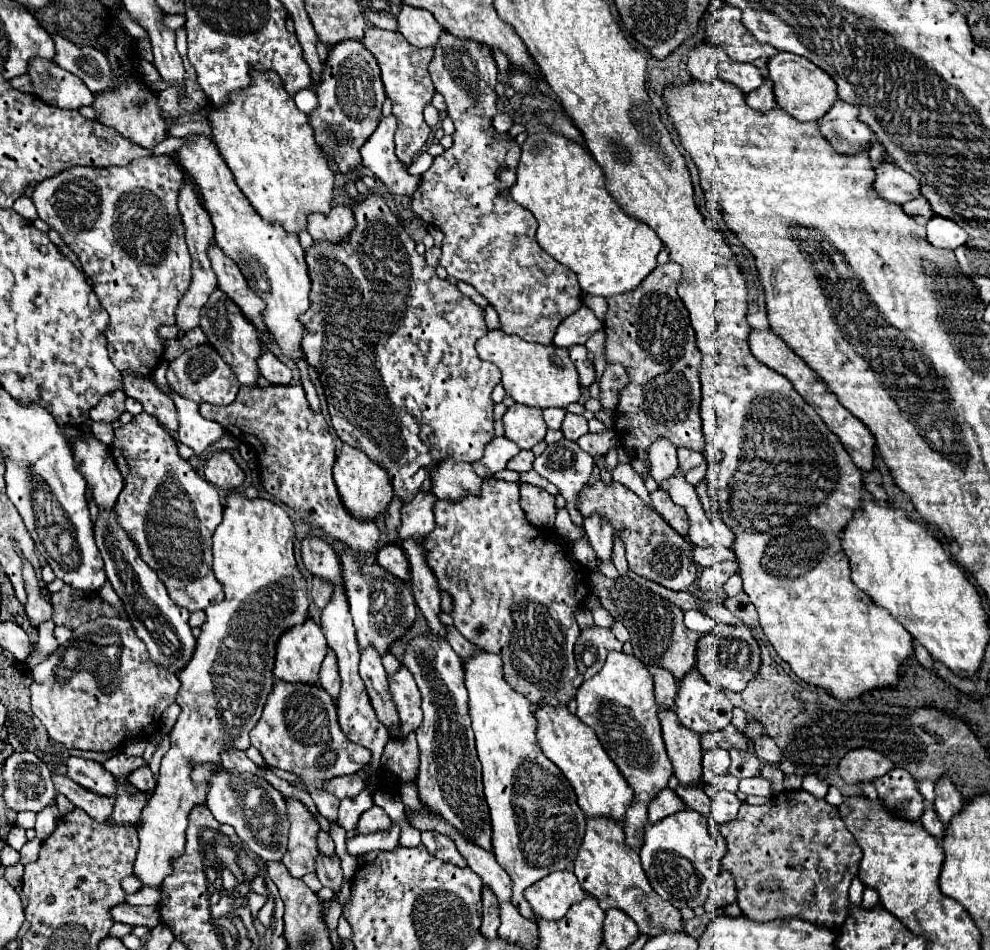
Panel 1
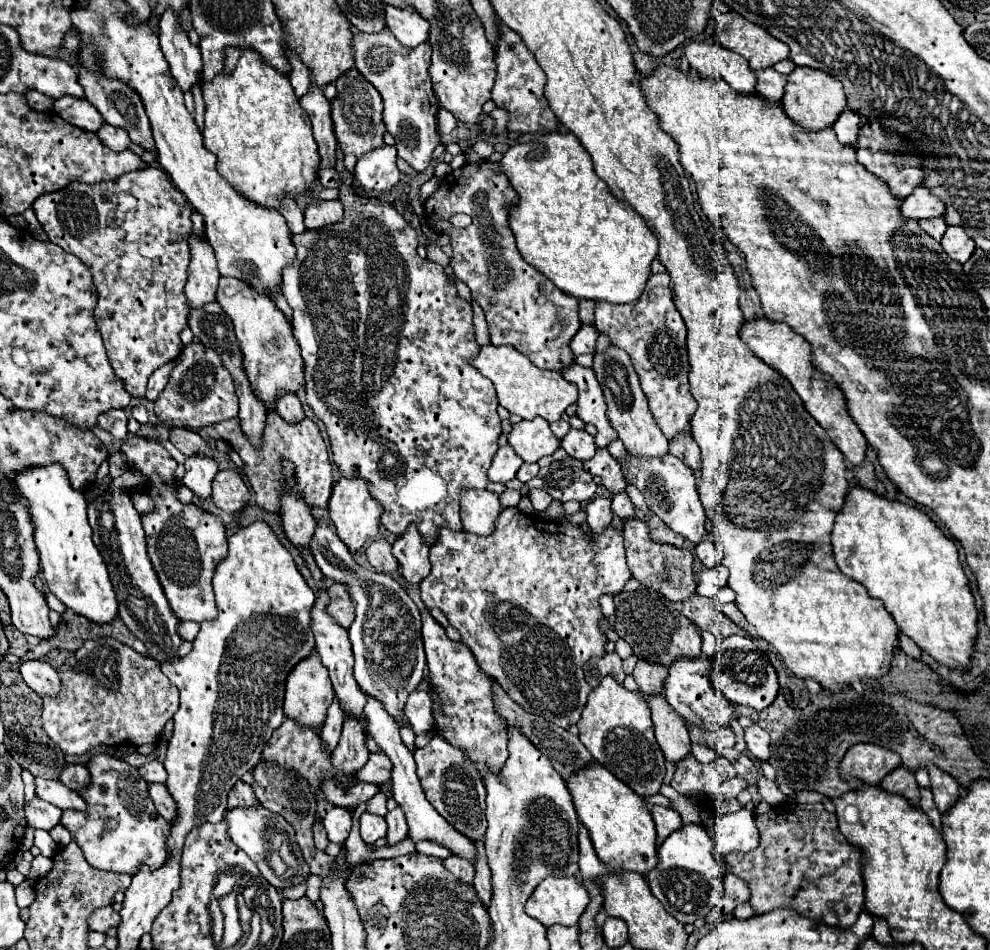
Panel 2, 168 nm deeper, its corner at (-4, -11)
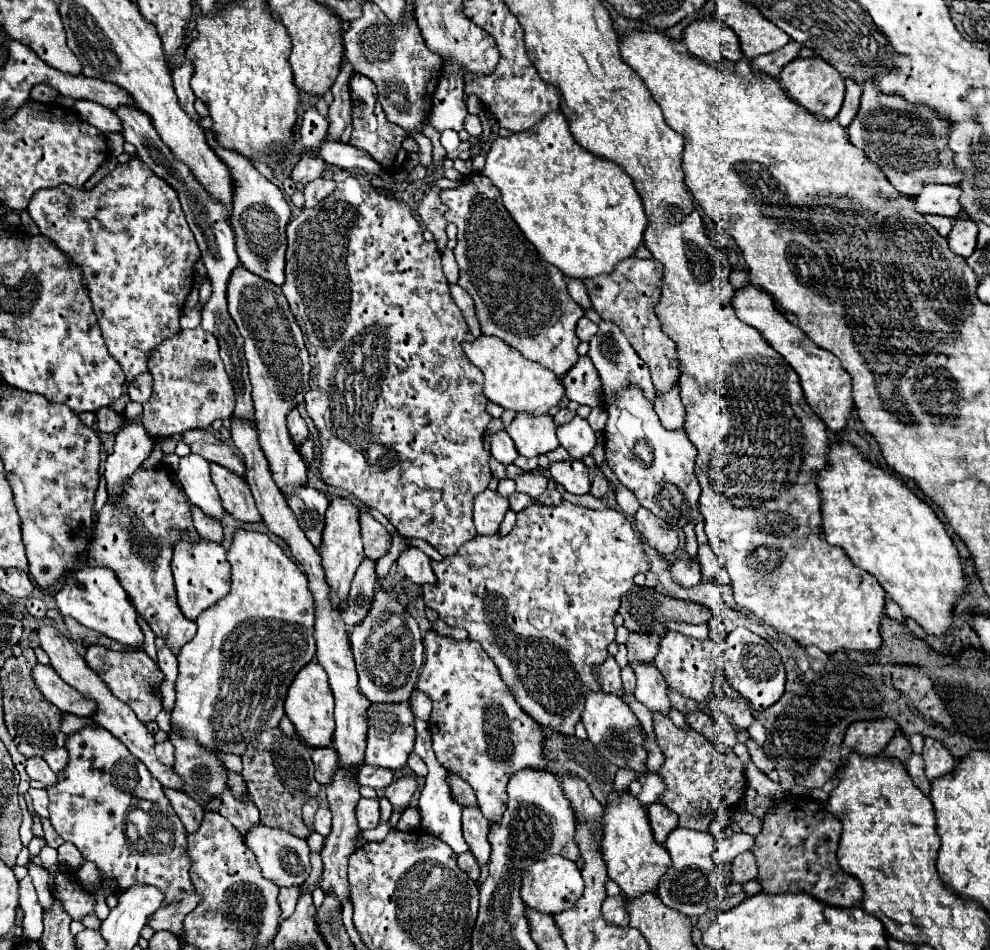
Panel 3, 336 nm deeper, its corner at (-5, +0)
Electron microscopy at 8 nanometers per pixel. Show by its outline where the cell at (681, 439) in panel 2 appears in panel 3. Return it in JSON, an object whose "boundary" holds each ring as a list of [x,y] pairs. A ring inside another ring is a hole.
{"boundary":[[[672,385],[672,389],[668,393],[656,393],[654,411],[658,413],[658,417],[666,429],[684,427],[684,405],[680,401],[676,385]]]}

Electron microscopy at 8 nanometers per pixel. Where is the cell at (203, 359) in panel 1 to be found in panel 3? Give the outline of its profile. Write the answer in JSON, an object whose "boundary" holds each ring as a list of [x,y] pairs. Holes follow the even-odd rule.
{"boundary":[[[202,327],[180,331],[156,345],[156,351],[152,349],[152,357],[148,357],[148,371],[154,383],[150,399],[142,405],[142,425],[154,441],[182,435],[188,429],[206,429],[214,419],[230,419],[232,383],[224,371],[216,337]]]}

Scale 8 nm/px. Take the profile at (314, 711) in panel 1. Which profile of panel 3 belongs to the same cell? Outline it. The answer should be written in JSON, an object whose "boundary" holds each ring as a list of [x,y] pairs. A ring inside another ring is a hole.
{"boundary":[[[410,701],[404,703],[372,703],[368,707],[368,747],[366,747],[366,765],[400,769],[406,765],[408,755],[414,749],[416,729],[412,729],[414,713]],[[378,719],[390,719],[390,725],[378,725]]]}

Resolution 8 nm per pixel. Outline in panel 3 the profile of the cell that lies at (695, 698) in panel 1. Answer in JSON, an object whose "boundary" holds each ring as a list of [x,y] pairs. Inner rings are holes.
{"boundary":[[[666,631],[666,635],[660,639],[660,649],[656,653],[654,665],[664,675],[666,683],[680,691],[684,697],[690,697],[698,703],[708,703],[712,693],[712,679],[714,671],[720,663],[720,655],[724,653],[724,645],[712,641],[712,639],[692,639],[676,631]]]}

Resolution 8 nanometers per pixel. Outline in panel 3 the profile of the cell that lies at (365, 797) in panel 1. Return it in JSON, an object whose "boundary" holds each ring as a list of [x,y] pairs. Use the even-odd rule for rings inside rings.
{"boundary":[[[318,809],[314,815],[314,831],[320,833],[322,837],[326,837],[332,829],[332,813],[330,809]]]}

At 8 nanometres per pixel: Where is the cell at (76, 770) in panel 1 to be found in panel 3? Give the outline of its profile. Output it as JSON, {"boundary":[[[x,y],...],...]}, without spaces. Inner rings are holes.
{"boundary":[[[54,747],[54,749],[50,749],[42,759],[50,765],[50,769],[52,769],[54,773],[58,773],[58,771],[62,771],[62,769],[66,767],[66,763],[68,763],[68,753],[66,753],[64,747]]]}

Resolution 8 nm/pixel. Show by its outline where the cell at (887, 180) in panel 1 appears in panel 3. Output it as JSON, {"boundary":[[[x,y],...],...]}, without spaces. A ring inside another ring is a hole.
{"boundary":[[[926,185],[922,193],[914,199],[916,211],[922,215],[930,213],[954,219],[962,213],[960,195],[960,187],[956,185]]]}

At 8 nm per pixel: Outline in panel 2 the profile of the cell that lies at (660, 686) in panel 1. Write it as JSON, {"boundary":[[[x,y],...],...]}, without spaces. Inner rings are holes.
{"boundary":[[[639,660],[633,676],[643,694],[663,694],[663,680],[667,680],[667,668],[661,664],[649,664]]]}

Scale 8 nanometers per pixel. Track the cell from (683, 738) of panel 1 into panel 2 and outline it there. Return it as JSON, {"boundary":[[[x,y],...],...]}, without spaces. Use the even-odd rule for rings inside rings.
{"boundary":[[[647,696],[651,718],[655,724],[655,738],[663,750],[665,760],[677,764],[683,756],[691,754],[691,740],[685,722],[667,704],[665,696]]]}

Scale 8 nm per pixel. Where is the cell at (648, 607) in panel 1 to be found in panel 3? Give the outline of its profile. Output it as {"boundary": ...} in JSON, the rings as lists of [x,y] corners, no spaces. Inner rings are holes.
{"boundary":[[[634,585],[624,597],[622,597],[622,605],[618,609],[618,613],[624,617],[624,627],[628,631],[636,631],[636,633],[658,633],[664,635],[666,627],[664,623],[672,621],[672,619],[680,619],[680,621],[688,621],[688,623],[708,623],[712,617],[712,611],[704,605],[696,605],[690,601],[680,601],[680,599],[672,599],[668,595],[662,595],[650,587],[638,587]]]}

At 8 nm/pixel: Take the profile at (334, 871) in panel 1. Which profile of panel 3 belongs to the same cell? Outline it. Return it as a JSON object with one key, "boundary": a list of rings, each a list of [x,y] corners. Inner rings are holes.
{"boundary":[[[278,727],[268,729],[268,733],[260,733],[260,737],[248,743],[248,749],[242,755],[242,765],[242,775],[248,783],[250,797],[260,811],[262,825],[278,827],[292,835],[306,837],[308,829],[300,817],[300,807],[310,797],[316,797],[320,789],[314,779],[314,763],[306,747],[298,739],[284,735]]]}

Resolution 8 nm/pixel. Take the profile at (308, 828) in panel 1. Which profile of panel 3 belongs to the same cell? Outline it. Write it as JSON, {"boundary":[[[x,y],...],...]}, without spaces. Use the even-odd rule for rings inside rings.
{"boundary":[[[280,889],[278,893],[278,905],[280,905],[280,921],[288,919],[292,913],[294,913],[294,907],[296,907],[296,901],[300,897],[300,889]]]}

